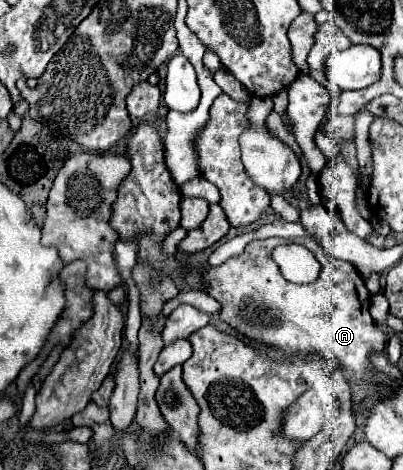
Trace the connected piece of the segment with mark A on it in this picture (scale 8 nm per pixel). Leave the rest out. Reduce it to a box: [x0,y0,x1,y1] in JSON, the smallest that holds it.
[204,238,386,380]

